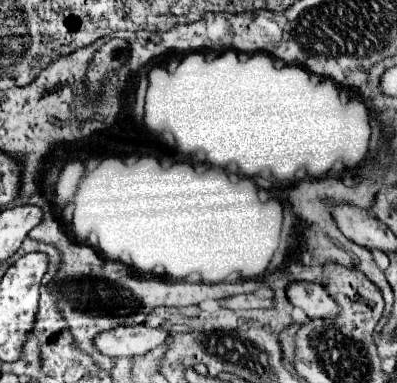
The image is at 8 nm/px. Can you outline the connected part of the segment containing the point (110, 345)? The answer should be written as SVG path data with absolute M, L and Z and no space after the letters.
M144 325L116 327L96 335L94 345L108 357L134 357L162 345L166 337L168 333L164 329L146 329Z

